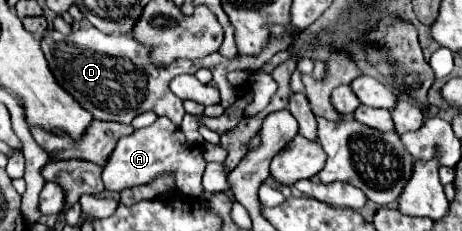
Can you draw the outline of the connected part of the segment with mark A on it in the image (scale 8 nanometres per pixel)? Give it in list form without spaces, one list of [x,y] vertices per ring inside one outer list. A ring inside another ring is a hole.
[[[157,118],[155,124],[147,128],[139,128],[129,136],[121,136],[115,150],[113,158],[105,162],[103,166],[103,182],[107,190],[125,190],[133,186],[143,186],[153,182],[157,176],[173,176],[175,178],[175,190],[183,192],[185,196],[197,198],[203,188],[201,188],[201,176],[205,172],[205,158],[201,154],[201,148],[197,144],[189,144],[179,126],[171,124],[171,120]]]

